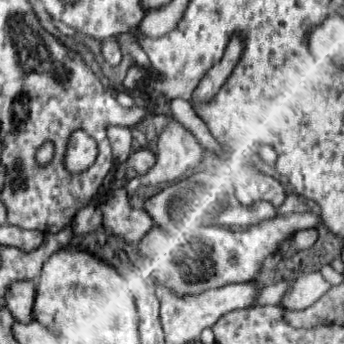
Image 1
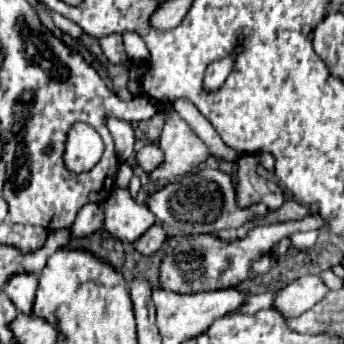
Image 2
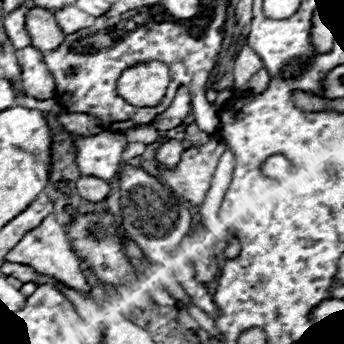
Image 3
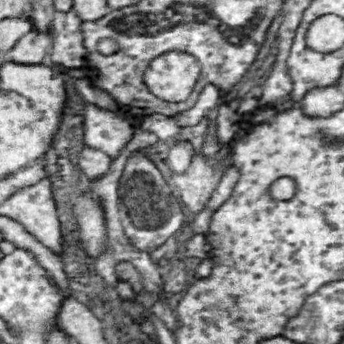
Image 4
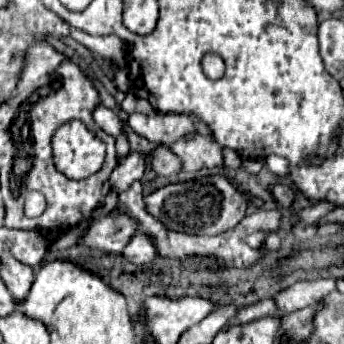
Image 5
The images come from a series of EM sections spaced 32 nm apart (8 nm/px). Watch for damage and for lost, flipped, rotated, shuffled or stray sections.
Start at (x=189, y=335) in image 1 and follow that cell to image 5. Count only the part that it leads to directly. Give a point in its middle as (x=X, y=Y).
(x=168, y=318)

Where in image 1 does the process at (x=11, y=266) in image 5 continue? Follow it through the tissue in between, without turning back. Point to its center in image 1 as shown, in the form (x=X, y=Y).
(x=21, y=299)

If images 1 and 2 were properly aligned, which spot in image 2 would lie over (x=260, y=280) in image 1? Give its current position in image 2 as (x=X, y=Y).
(x=257, y=284)

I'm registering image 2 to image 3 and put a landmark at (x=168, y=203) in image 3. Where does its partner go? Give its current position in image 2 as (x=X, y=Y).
(x=197, y=184)

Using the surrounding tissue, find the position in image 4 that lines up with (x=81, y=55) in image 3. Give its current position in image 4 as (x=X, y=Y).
(x=120, y=33)

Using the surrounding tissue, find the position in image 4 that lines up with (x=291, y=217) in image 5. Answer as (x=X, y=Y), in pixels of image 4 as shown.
(x=157, y=298)

